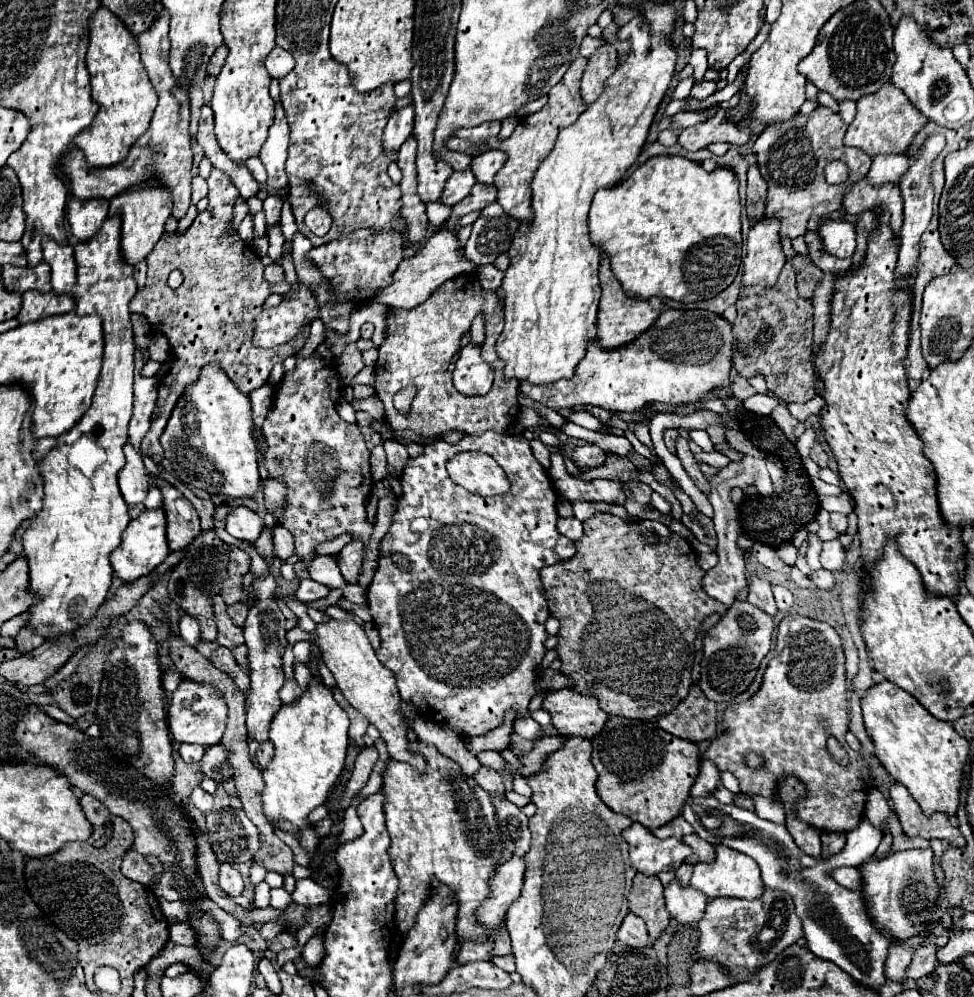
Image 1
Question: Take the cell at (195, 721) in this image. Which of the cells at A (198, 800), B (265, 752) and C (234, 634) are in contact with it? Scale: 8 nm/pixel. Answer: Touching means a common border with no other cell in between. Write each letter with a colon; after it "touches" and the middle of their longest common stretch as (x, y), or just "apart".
A: apart
B: apart
C: apart

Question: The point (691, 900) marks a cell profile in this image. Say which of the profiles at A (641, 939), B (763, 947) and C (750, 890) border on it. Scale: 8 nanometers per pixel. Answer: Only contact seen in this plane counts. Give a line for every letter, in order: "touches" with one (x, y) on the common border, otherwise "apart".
A: apart
B: touches (703, 914)
C: touches (700, 891)

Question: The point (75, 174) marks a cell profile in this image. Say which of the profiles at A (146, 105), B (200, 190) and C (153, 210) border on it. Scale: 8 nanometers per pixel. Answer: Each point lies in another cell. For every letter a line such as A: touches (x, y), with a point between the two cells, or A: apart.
A: touches (143, 132)
B: touches (192, 190)
C: touches (149, 182)

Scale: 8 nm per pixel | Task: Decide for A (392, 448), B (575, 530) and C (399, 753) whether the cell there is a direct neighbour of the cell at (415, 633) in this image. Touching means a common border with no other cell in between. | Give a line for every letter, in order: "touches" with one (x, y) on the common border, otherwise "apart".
A: touches (404, 466)
B: touches (562, 534)
C: touches (392, 672)

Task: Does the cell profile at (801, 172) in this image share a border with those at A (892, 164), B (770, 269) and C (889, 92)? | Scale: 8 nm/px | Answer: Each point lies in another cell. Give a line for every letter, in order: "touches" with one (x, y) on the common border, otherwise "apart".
A: touches (870, 166)
B: touches (779, 223)
C: touches (853, 146)

